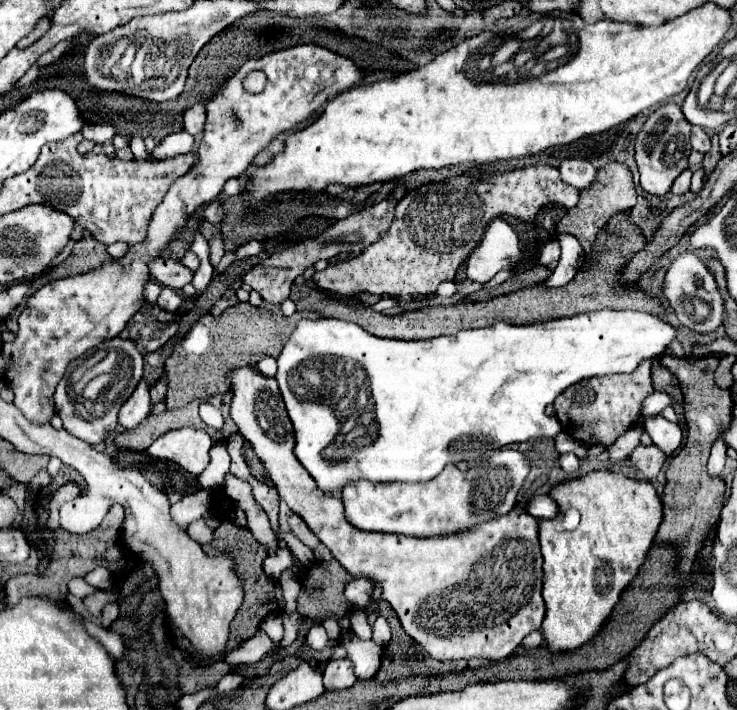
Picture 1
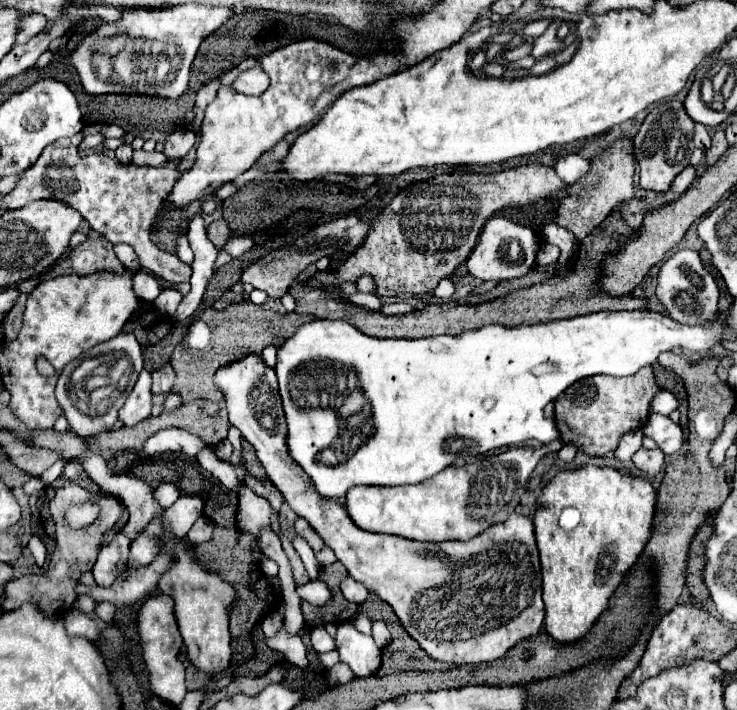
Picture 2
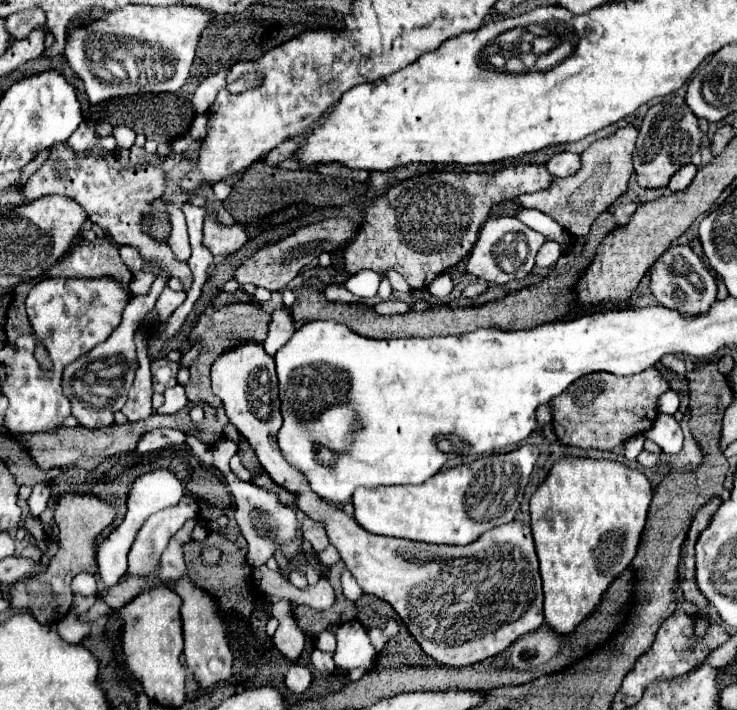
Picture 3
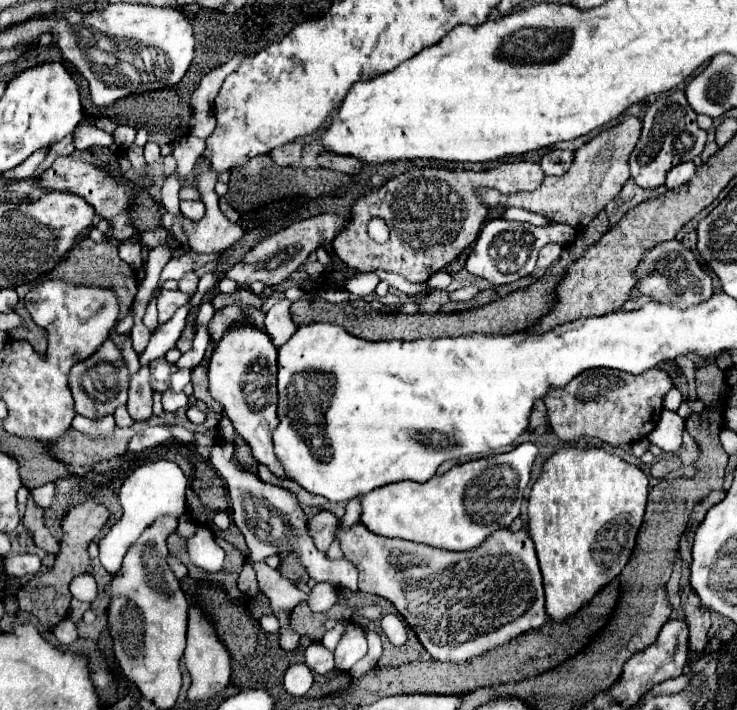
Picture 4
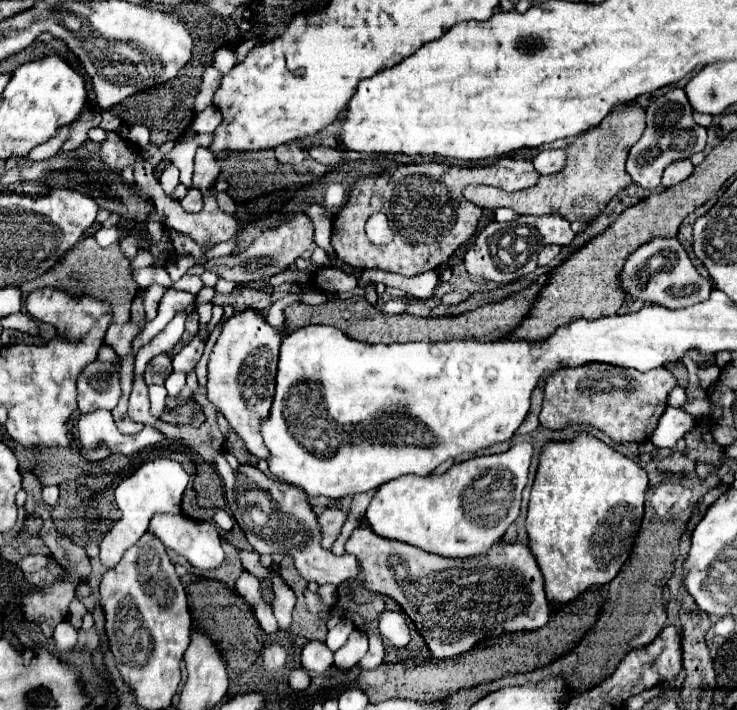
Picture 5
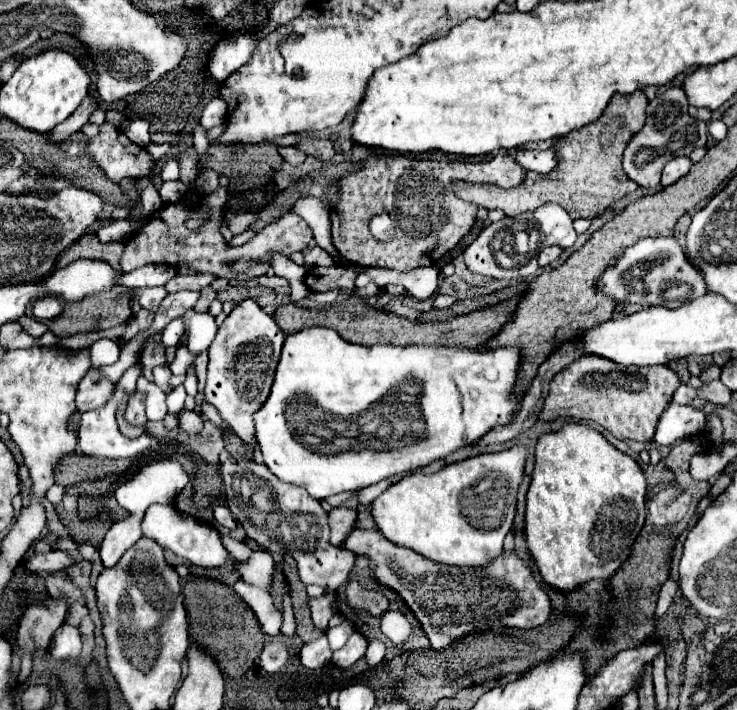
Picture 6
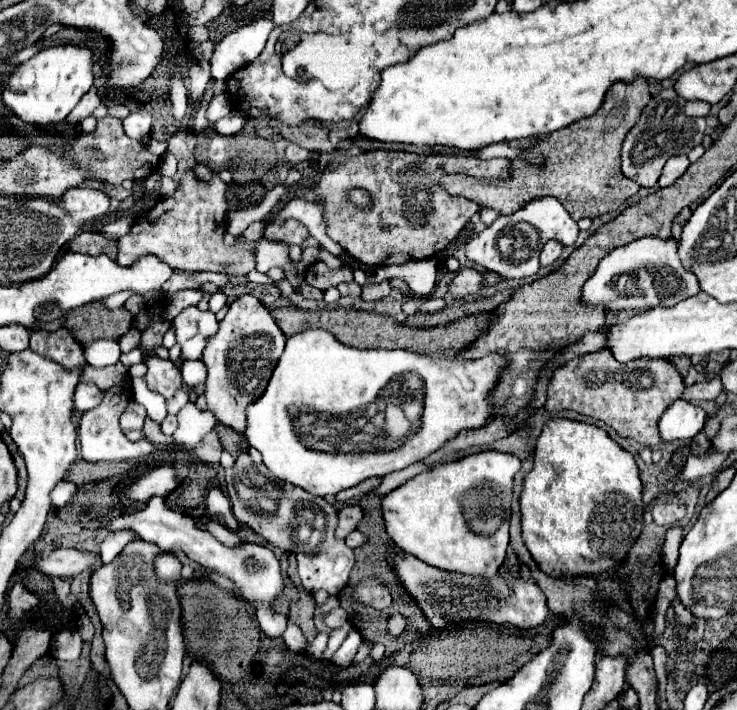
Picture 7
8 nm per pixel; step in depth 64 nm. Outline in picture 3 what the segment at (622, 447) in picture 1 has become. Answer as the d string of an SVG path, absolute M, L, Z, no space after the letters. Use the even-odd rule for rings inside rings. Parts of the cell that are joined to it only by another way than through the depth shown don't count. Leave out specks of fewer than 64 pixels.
M642 434L626 440L626 442L624 442L624 456L626 456L628 460L636 460L636 456L644 450L644 440L646 440L646 438L644 438Z

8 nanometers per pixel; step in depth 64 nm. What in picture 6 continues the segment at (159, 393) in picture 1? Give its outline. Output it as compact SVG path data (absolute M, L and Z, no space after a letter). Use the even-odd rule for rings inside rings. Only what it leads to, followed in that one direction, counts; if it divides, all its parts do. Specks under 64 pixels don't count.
M162 332L152 334L152 336L148 336L148 340L142 346L142 358L140 358L140 362L144 364L144 376L148 380L152 380L150 376L152 376L152 368L156 364L166 364L166 360L164 360L164 346L160 344L162 342L160 338L162 338Z

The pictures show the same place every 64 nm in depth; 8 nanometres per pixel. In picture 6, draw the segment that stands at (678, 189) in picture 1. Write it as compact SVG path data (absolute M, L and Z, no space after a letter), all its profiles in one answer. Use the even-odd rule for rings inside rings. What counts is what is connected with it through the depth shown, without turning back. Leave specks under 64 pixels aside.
M678 156L678 158L672 158L666 166L664 166L664 172L662 172L662 186L670 186L674 184L676 180L680 180L682 176L686 176L690 172L690 166L692 166L692 160L688 156Z

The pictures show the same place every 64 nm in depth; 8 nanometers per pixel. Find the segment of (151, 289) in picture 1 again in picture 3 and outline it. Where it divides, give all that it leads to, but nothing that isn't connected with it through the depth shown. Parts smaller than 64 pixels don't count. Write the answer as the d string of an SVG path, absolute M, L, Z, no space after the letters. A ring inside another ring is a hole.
M143 270L138 272L138 274L134 274L134 278L132 278L132 292L134 292L134 294L146 294L146 292L150 290L154 278L156 278L156 276L154 276L153 273Z

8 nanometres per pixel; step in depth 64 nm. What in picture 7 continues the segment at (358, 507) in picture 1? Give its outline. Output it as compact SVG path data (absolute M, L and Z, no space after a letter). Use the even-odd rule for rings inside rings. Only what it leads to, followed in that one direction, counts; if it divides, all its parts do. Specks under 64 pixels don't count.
M478 452L462 460L438 464L384 496L386 532L398 548L424 564L444 572L492 580L508 562L512 478L518 470L520 458L502 452Z

